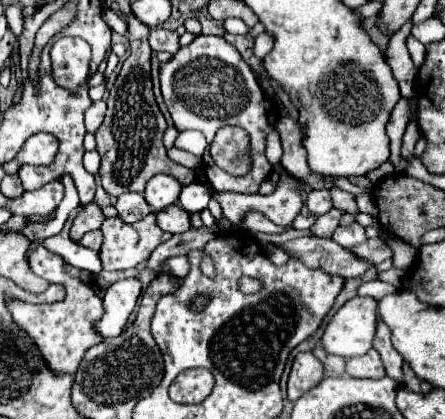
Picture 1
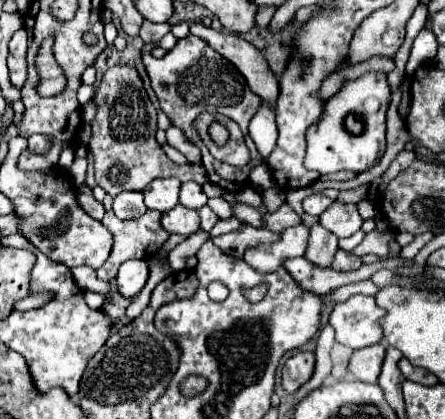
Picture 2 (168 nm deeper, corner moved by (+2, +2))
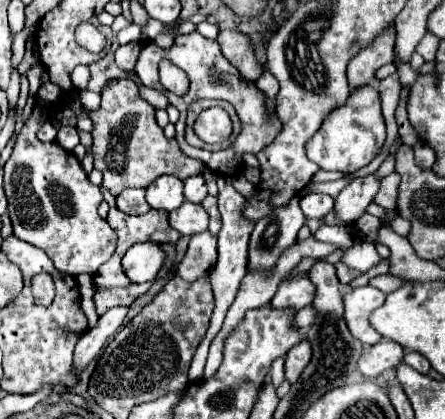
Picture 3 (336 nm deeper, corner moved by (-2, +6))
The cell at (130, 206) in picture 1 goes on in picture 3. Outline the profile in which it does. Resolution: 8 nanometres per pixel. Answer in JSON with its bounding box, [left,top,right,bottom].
[116,188,150,214]

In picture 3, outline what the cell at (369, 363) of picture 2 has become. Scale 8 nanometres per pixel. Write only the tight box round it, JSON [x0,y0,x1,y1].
[358,340,404,378]

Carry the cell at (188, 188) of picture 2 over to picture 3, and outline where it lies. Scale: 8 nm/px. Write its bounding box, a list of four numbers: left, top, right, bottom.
[184,176,208,204]

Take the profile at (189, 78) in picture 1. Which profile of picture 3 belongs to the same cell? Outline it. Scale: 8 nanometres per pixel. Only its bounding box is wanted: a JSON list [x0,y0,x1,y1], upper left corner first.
[134,32,282,176]

